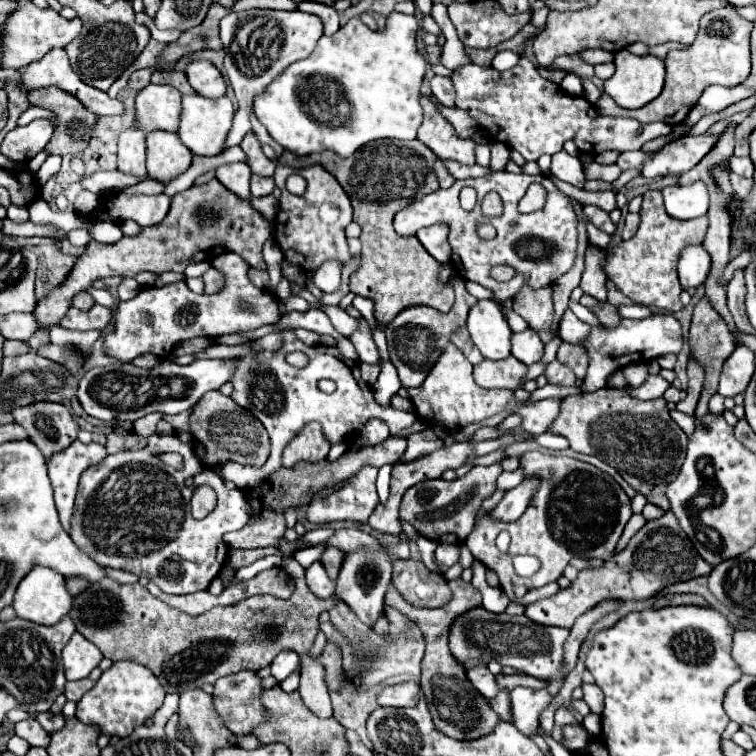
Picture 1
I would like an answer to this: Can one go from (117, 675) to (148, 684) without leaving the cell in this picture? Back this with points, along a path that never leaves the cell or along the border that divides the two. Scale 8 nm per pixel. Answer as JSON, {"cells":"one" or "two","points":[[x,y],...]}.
{"cells":"one","points":[[130,686]]}

